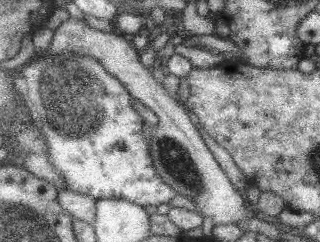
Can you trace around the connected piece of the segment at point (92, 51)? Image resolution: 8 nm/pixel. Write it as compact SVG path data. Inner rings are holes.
M67 17L59 27L54 30L50 45L45 51L37 48L35 56L55 53L76 53L83 57L90 57L101 64L109 75L112 75L121 86L127 90L133 100L139 101L149 108L156 116L149 140L150 158L157 175L164 184L167 184L174 193L185 195L196 205L199 215L209 216L213 225L233 224L240 219L259 217L254 208L250 207L243 193L233 186L225 173L211 156L211 152L203 143L197 128L189 120L189 115L173 100L162 87L161 82L141 62L137 51L130 40L123 35L99 29L91 29L84 21Z

